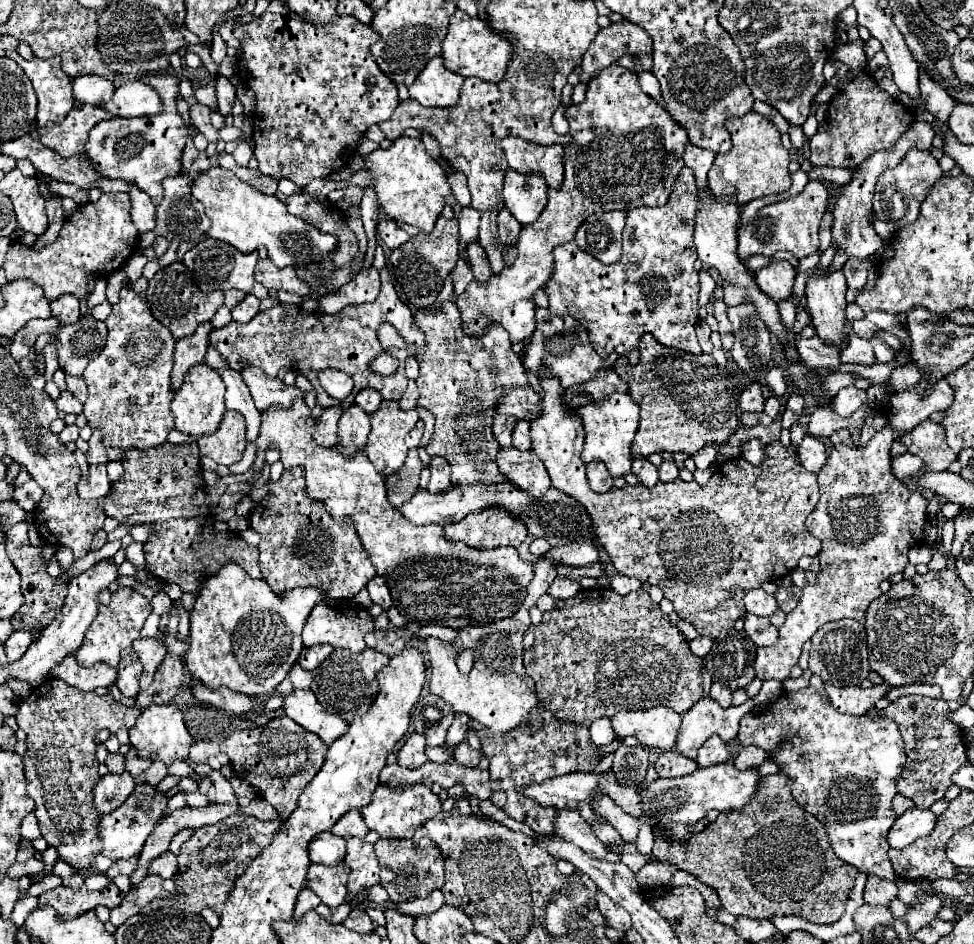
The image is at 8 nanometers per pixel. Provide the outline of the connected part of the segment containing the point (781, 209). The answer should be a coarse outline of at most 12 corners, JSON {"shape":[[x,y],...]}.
{"shape":[[825,183],[761,207],[737,229],[737,255],[797,259],[819,249]]}

